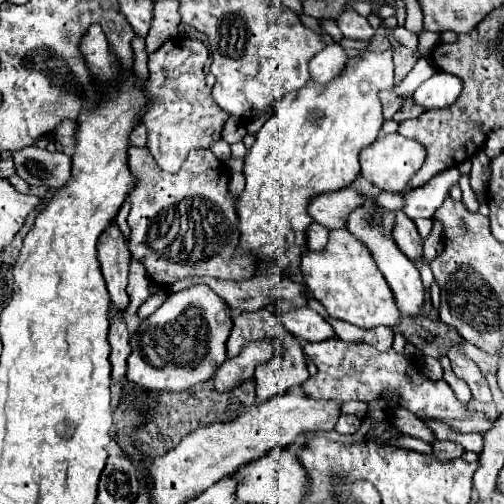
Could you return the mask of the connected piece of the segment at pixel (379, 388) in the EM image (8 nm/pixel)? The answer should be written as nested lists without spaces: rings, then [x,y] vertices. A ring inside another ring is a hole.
[[[333,336],[321,342],[307,342],[303,346],[303,352],[319,368],[313,378],[307,378],[301,384],[305,396],[313,400],[337,400],[337,402],[359,400],[371,404],[373,400],[387,400],[387,396],[391,394],[397,402],[401,402],[403,408],[413,412],[423,422],[437,420],[451,426],[451,430],[455,432],[485,434],[491,428],[491,424],[485,420],[481,412],[473,412],[471,408],[465,408],[455,398],[453,390],[445,380],[441,382],[429,380],[423,374],[423,370],[419,370],[411,360],[405,358],[405,354],[399,354],[393,348],[387,352],[379,352],[367,342],[347,342]]]

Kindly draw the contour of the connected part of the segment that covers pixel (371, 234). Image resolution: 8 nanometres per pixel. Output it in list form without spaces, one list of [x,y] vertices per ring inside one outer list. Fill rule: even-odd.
[[[361,194],[365,198],[365,202],[361,206],[357,206],[349,218],[347,218],[347,230],[367,246],[367,250],[371,252],[371,258],[375,260],[377,268],[383,272],[385,280],[389,282],[395,298],[397,298],[397,306],[401,310],[403,316],[419,316],[421,314],[421,302],[423,302],[423,284],[421,284],[421,276],[419,276],[419,270],[413,266],[413,262],[397,248],[395,240],[385,234],[385,228],[383,228],[383,214],[385,210],[377,204],[375,198],[369,198],[365,194]]]

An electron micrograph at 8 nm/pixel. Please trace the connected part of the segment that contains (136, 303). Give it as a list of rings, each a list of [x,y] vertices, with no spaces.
[[[131,262],[131,268],[129,268],[127,294],[129,294],[129,306],[125,310],[127,316],[135,316],[139,306],[151,296],[151,280],[147,278],[145,268],[137,262]]]

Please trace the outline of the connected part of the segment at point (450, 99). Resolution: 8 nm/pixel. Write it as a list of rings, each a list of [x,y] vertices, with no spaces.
[[[435,72],[429,80],[425,80],[415,92],[413,100],[423,106],[425,110],[433,108],[447,108],[451,106],[459,94],[461,94],[461,80],[447,74],[447,72]]]

